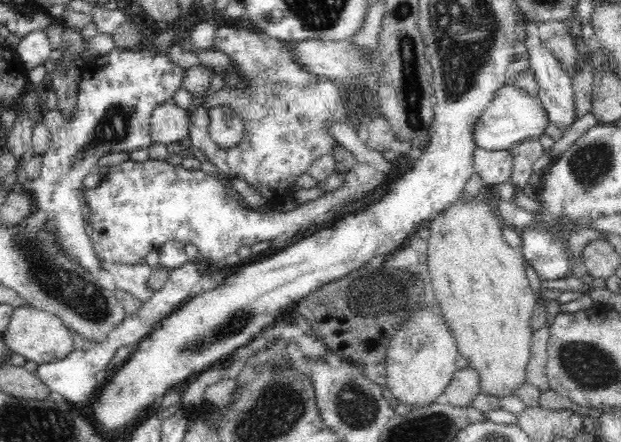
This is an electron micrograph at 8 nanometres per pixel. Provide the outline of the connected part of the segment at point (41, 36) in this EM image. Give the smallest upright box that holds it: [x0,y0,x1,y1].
[16,29,54,71]

